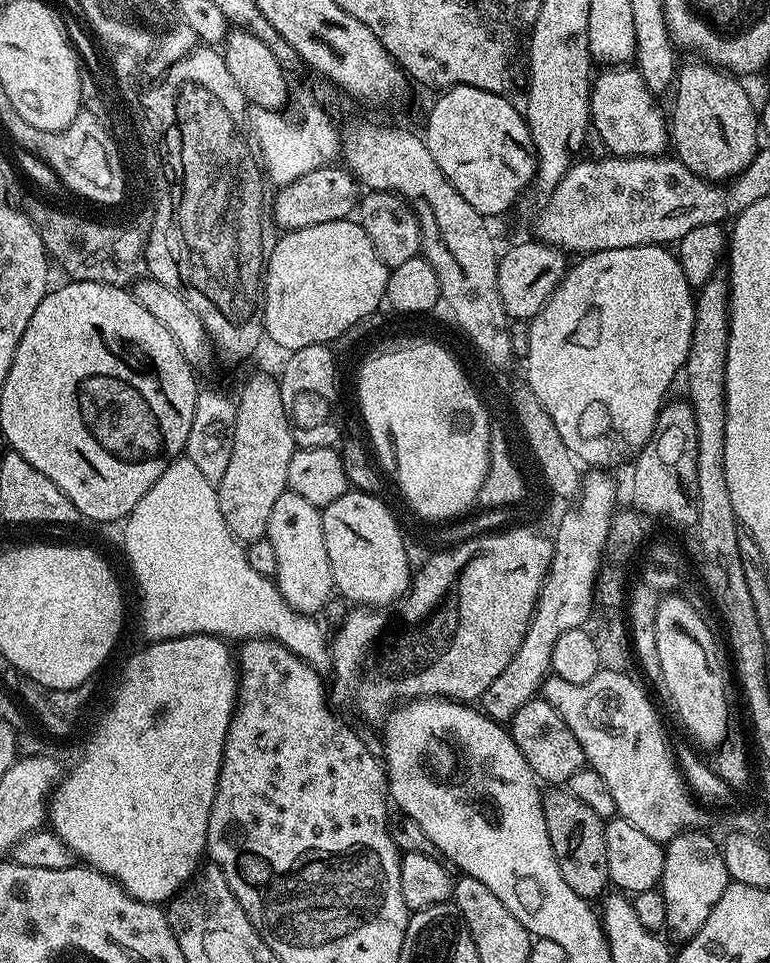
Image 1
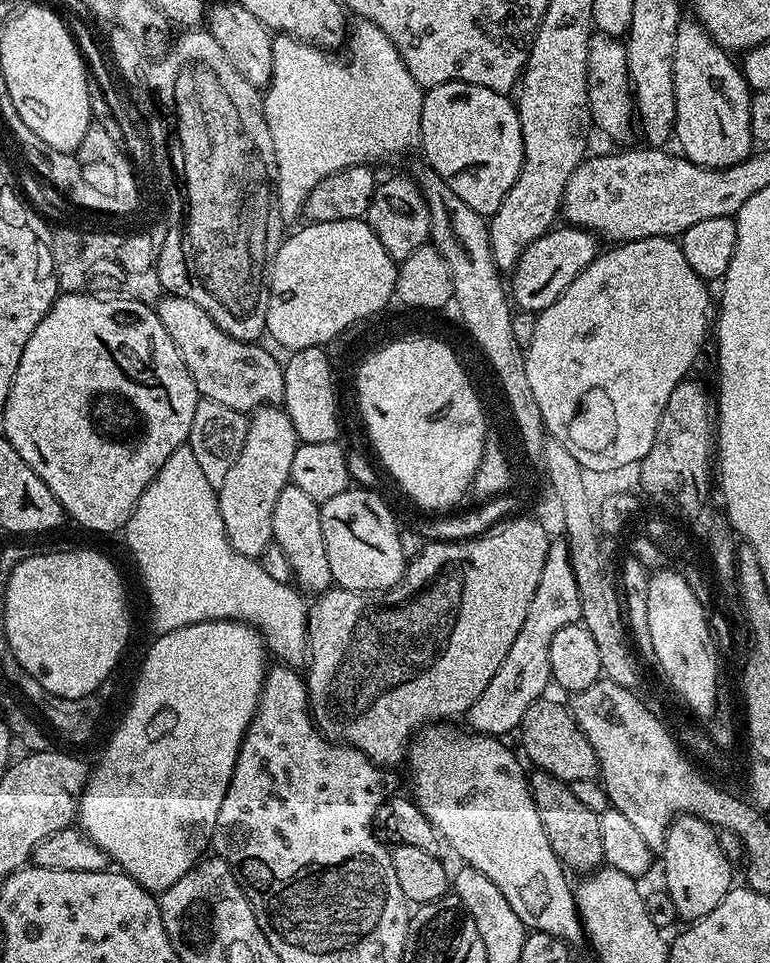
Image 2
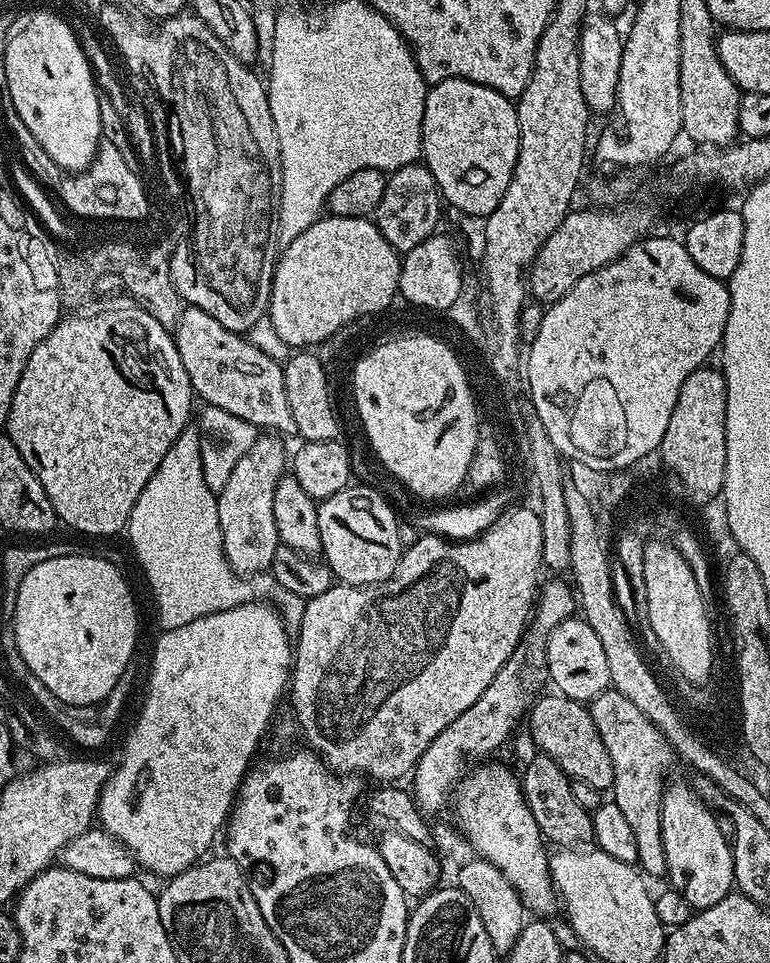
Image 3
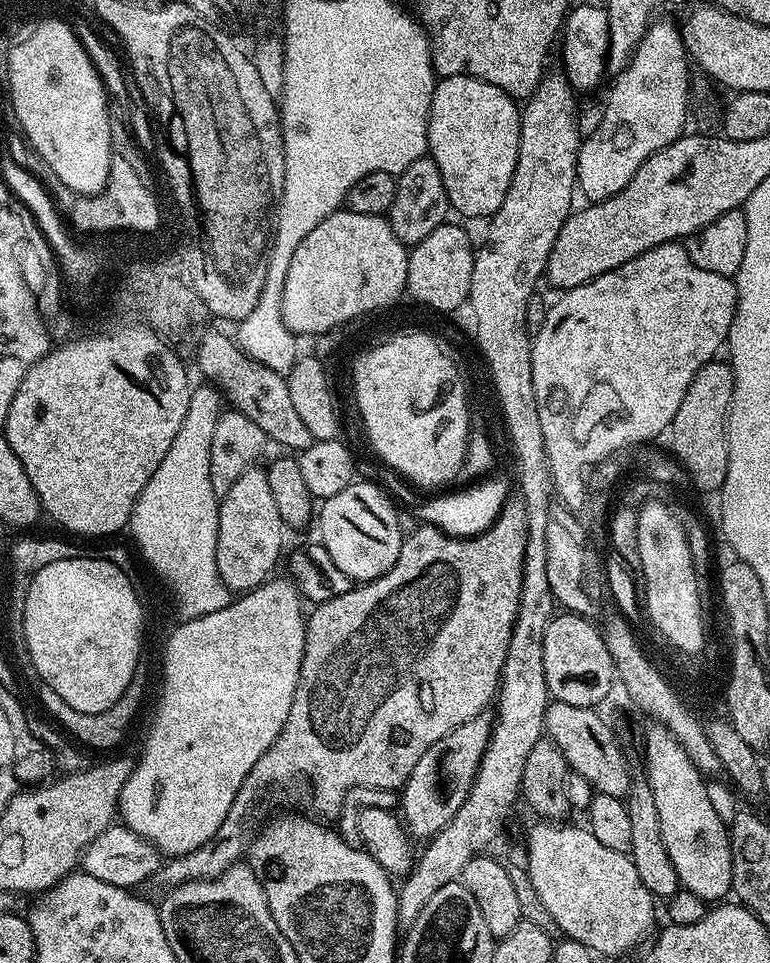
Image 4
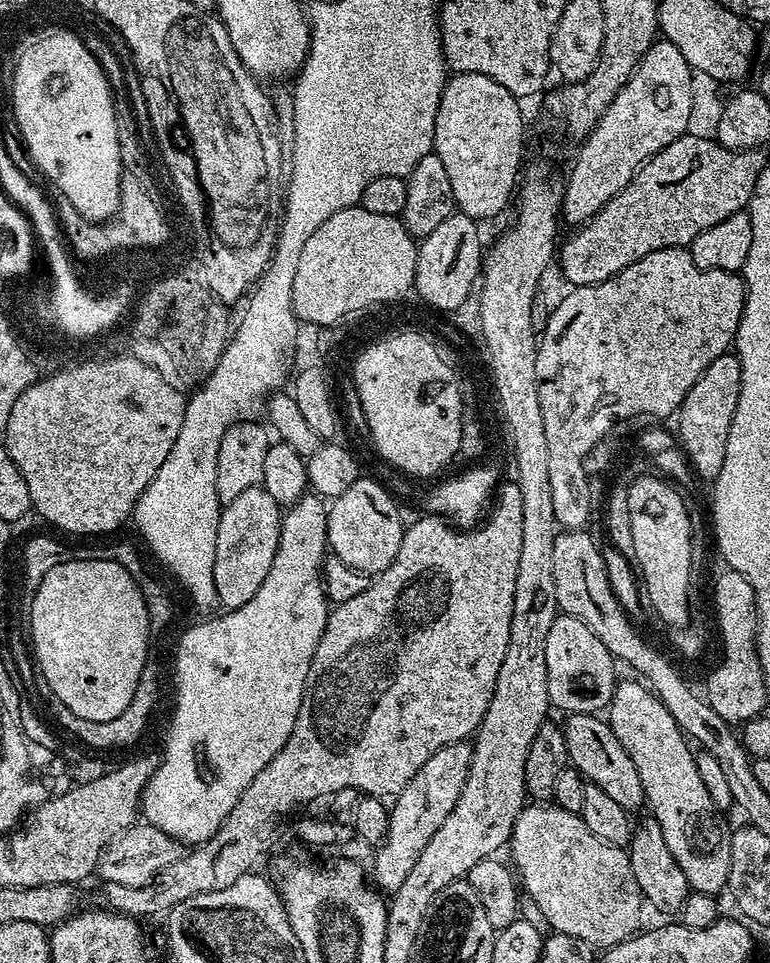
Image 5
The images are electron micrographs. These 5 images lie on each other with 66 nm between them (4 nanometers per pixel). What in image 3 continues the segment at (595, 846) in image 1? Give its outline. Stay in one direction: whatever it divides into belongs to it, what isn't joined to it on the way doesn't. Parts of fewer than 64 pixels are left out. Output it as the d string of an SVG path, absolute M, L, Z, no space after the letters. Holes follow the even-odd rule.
M543 754L533 755L533 760L524 768L524 776L519 777L520 788L524 792L526 802L530 806L530 814L534 814L534 822L538 822L540 835L552 846L584 846L593 839L592 812L578 803L574 798L572 777L566 775L562 766L554 762L554 758Z

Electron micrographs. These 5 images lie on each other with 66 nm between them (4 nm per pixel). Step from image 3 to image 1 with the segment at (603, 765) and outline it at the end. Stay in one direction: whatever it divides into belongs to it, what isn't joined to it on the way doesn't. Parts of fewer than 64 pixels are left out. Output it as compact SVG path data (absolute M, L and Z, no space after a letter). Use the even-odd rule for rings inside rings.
M533 698L514 714L510 731L518 750L522 750L522 758L530 762L530 770L534 770L536 779L545 785L567 785L570 777L585 767L584 751L582 746L578 746L578 738L574 738L574 734L570 734L570 726L562 722L562 714L542 698Z

